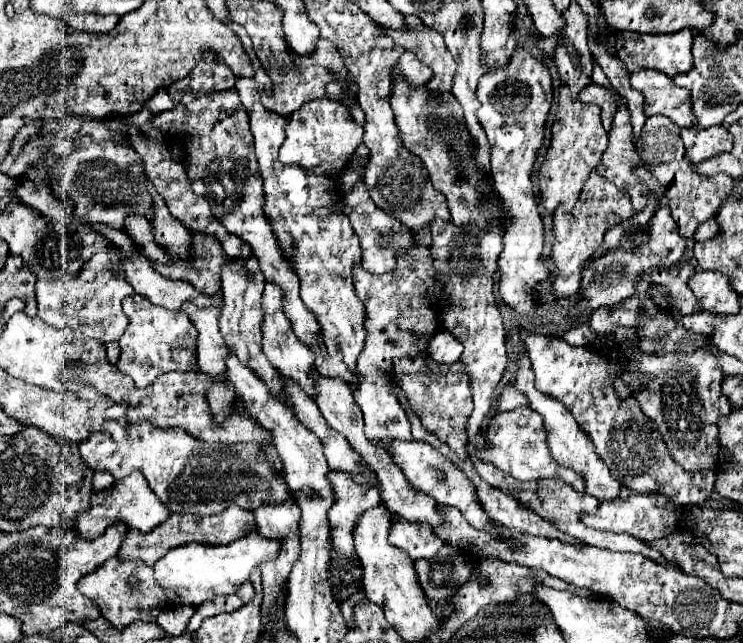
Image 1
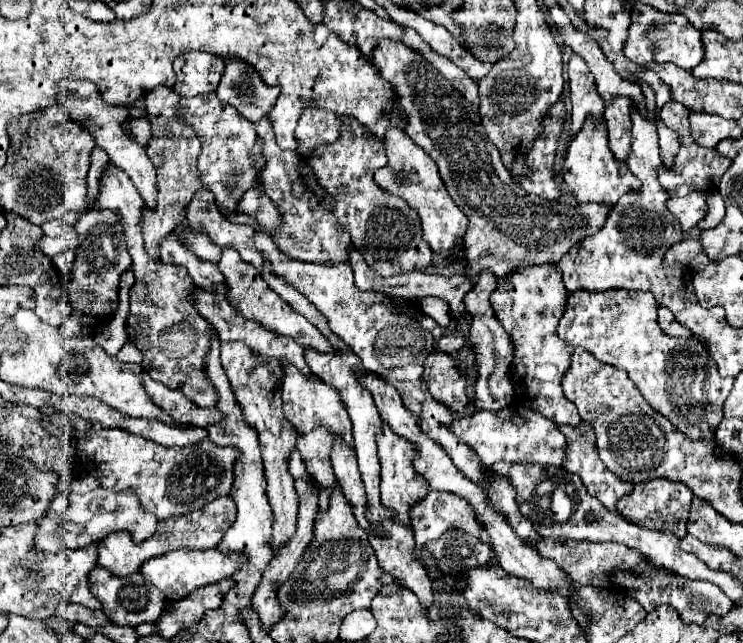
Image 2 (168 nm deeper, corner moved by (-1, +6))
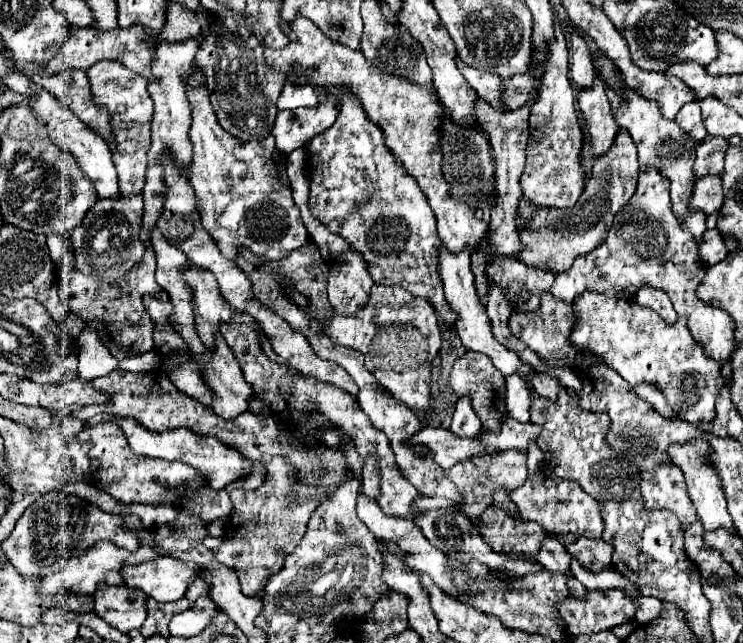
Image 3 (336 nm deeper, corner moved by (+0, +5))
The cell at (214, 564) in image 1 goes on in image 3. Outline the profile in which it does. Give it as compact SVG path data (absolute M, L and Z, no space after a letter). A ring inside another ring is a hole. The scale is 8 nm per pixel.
M159 557L139 565L125 565L123 573L127 587L141 589L155 601L167 603L181 599L203 569L193 567L193 563L181 563L173 557Z

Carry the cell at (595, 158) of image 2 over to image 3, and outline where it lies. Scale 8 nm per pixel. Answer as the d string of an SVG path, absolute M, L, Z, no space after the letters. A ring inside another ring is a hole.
M599 77L595 79L591 89L581 91L579 109L585 119L589 139L591 139L591 155L593 155L593 159L597 159L609 151L609 147L613 145L613 139L619 131L619 125L613 119L613 113L611 113L609 101L607 101L605 85Z

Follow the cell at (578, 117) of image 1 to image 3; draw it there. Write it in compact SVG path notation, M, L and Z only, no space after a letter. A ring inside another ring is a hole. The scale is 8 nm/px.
M573 33L571 35L571 79L577 85L577 89L583 91L585 87L593 85L595 77L597 73L593 69L587 43L583 37Z

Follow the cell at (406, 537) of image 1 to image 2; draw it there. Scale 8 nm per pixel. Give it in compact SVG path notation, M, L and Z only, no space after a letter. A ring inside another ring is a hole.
M384 424L382 438L378 438L378 456L382 462L382 484L380 484L382 504L394 510L394 516L398 518L398 522L410 526L410 520L408 520L410 506L414 506L418 498L424 498L430 492L430 486L426 486L426 482L422 482L422 478L414 474L414 466L410 466L410 458L414 458L414 446L410 446L410 442L406 442L404 438L398 438L398 434L394 434Z

